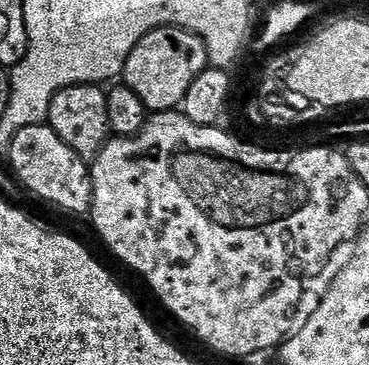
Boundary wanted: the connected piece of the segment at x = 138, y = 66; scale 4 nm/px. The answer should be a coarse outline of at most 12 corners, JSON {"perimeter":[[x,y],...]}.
{"perimeter":[[165,27],[130,51],[122,81],[149,111],[180,106],[209,68],[199,35]]}

